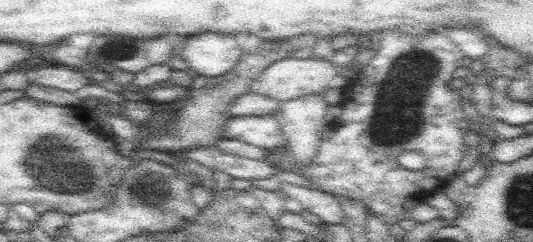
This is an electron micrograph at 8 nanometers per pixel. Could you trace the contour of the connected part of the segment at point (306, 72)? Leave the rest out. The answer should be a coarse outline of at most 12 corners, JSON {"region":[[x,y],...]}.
{"region":[[289,57],[268,66],[251,93],[280,100],[322,94],[334,61]]}

